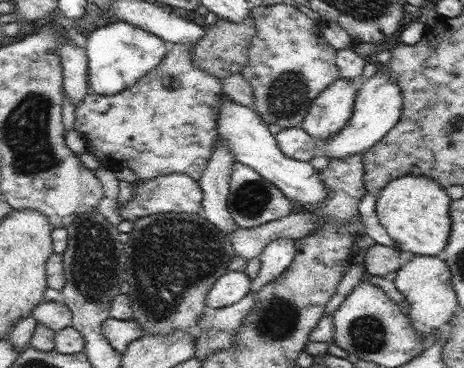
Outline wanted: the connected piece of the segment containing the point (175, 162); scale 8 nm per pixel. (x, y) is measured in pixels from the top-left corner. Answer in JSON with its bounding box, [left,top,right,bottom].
[74,43,222,182]

